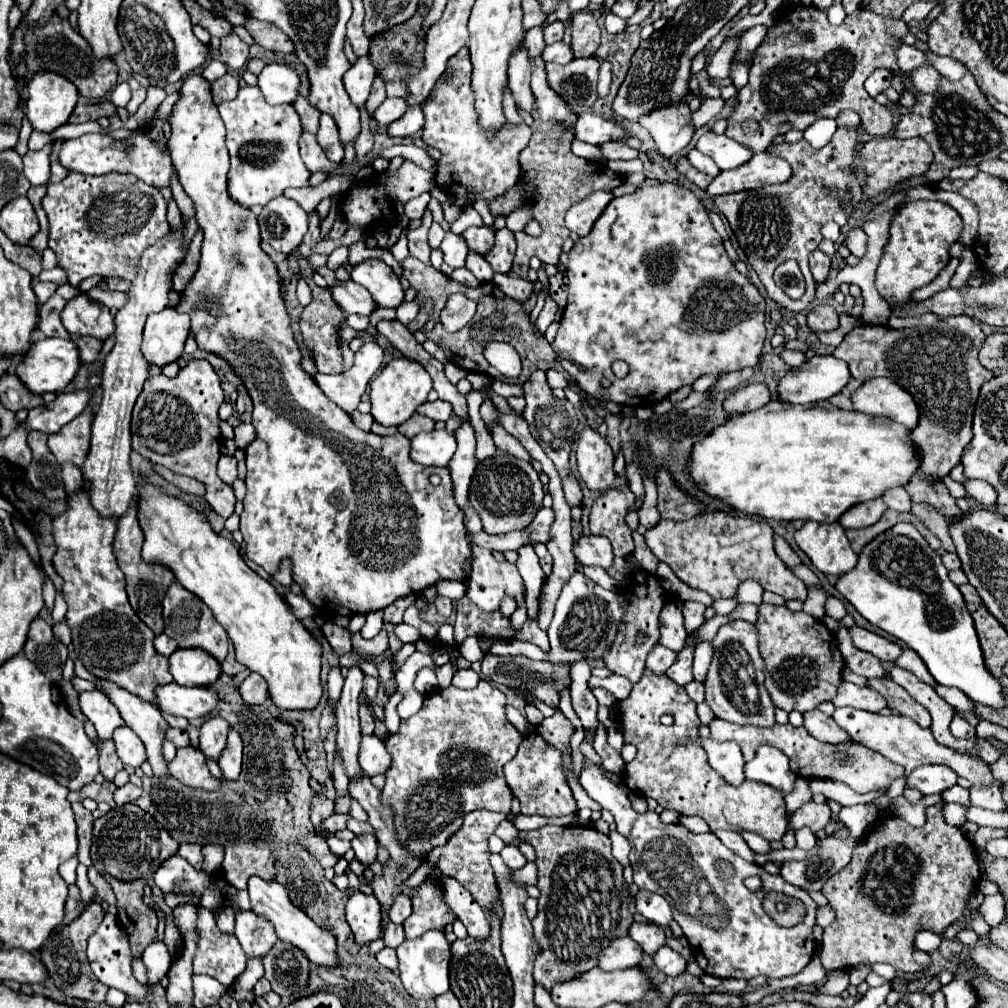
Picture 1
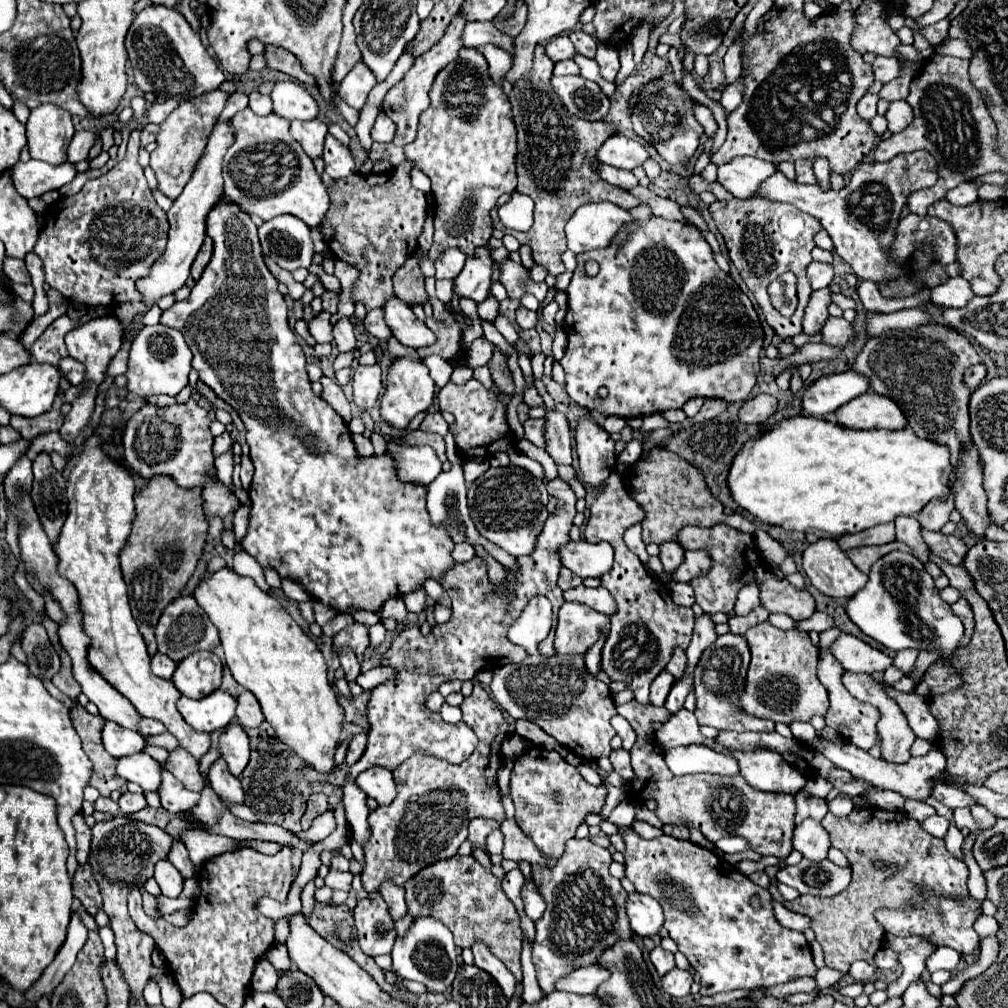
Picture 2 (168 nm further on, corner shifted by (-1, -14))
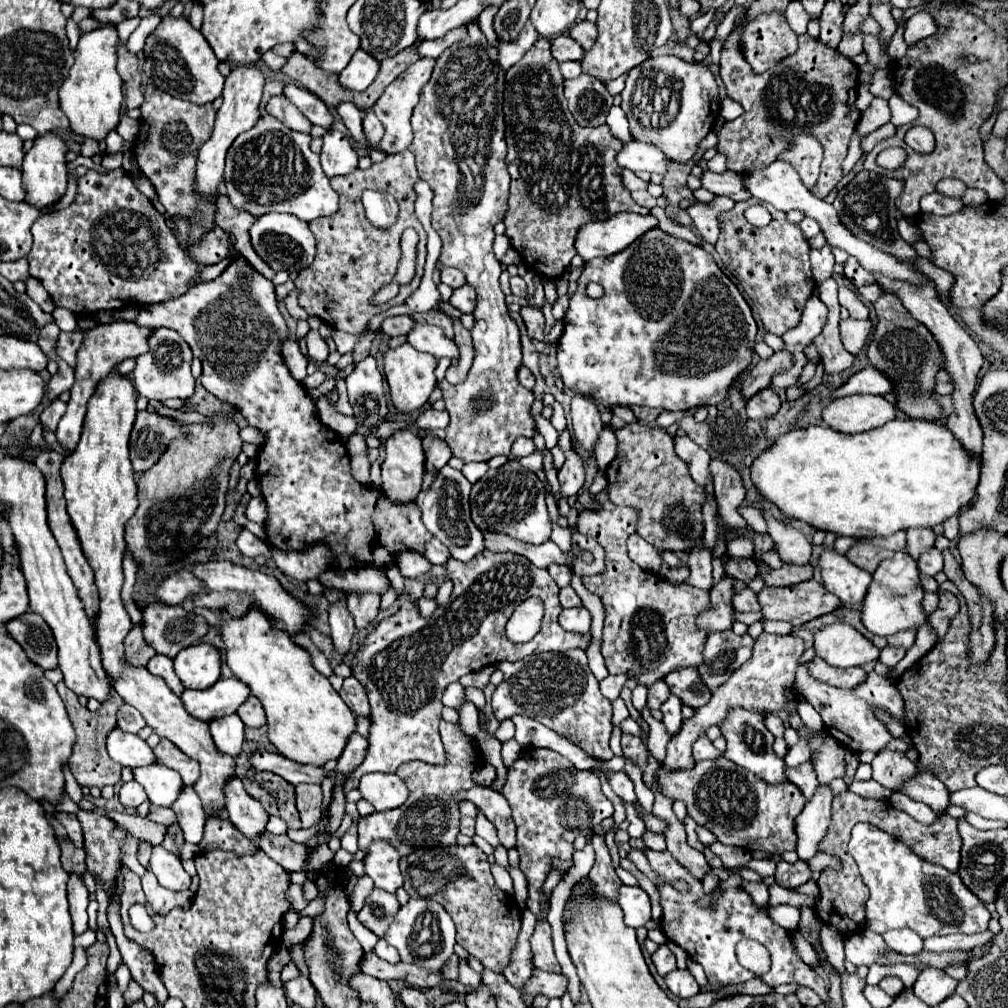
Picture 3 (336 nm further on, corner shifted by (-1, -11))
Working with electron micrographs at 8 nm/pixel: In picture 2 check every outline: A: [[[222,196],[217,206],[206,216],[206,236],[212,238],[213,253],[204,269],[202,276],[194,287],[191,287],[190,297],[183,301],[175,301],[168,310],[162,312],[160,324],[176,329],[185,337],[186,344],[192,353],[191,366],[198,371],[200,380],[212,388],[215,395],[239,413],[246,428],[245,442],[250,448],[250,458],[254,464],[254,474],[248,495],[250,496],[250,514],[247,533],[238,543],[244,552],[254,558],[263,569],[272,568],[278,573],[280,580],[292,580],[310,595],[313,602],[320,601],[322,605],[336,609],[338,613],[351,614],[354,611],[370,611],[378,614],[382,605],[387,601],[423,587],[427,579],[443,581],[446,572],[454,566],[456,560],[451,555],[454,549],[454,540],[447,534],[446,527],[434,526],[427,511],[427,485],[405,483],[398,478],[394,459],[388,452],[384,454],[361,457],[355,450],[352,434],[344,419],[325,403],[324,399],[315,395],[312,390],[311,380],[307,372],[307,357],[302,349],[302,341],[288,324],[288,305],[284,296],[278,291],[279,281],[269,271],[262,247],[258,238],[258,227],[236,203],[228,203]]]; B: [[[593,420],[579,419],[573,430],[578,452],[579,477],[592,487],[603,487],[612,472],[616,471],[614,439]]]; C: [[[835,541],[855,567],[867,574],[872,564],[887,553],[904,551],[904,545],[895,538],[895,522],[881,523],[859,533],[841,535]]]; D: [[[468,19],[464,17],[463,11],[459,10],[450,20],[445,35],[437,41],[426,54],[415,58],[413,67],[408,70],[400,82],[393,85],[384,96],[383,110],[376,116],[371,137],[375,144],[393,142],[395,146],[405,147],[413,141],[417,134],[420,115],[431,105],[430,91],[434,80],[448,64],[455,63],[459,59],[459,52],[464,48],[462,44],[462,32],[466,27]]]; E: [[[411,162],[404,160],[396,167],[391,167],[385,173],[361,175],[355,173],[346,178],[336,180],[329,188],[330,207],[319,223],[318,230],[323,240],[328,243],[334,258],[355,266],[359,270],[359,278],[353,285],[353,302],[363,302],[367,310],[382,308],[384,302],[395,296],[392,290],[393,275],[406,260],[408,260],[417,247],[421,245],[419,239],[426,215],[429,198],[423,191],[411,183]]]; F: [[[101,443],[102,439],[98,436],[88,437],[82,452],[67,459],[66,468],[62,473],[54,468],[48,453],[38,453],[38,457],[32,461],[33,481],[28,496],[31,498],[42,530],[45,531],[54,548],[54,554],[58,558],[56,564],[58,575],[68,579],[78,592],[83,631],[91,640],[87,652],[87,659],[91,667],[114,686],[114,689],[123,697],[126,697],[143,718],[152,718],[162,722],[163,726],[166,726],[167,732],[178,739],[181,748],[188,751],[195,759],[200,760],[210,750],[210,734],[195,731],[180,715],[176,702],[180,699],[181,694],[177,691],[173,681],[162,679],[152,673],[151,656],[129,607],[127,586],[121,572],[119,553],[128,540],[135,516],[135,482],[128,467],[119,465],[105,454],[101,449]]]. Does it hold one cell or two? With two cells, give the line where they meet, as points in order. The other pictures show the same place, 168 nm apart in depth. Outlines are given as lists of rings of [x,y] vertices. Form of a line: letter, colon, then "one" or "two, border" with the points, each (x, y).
A: one
B: one
C: two, border (895, 538), (890, 542), (854, 546), (845, 551)
D: two, border (383, 109), (396, 127), (393, 141)
E: one
F: two, border (61, 473), (65, 483), (65, 495), (67, 498), (66, 516), (57, 537), (51, 542)

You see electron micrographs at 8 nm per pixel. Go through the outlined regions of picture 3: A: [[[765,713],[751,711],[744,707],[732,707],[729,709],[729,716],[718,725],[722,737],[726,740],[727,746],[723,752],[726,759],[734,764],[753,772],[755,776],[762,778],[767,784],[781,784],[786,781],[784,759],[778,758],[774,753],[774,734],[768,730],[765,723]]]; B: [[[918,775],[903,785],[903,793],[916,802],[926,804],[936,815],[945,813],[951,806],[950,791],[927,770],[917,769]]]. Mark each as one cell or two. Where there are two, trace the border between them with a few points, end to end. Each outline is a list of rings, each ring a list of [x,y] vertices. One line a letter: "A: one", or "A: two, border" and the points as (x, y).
A: one
B: one

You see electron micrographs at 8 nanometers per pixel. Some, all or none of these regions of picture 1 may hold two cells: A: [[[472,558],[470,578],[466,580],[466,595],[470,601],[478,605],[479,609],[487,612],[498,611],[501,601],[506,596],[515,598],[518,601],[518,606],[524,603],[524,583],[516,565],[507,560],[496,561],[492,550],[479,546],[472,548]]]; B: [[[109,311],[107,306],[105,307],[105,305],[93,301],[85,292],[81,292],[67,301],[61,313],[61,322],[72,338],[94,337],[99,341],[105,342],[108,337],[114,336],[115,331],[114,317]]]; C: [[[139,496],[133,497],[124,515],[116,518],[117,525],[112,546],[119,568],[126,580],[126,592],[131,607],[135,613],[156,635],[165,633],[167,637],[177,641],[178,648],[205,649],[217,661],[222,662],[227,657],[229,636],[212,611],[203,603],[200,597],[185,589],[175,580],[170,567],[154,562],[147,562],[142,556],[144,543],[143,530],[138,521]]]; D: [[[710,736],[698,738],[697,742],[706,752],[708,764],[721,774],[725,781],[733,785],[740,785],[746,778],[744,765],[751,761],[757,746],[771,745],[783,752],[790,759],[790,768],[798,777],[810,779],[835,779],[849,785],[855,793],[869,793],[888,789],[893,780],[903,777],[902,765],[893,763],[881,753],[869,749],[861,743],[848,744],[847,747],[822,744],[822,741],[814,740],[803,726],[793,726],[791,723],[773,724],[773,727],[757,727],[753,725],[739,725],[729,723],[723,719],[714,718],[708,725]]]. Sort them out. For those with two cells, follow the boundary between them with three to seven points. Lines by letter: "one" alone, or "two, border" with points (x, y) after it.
A: one
B: one
C: two, border (176, 580), (166, 589), (161, 601), (161, 618), (164, 631)
D: two, border (709, 736), (717, 741), (732, 740), (740, 748), (745, 762)

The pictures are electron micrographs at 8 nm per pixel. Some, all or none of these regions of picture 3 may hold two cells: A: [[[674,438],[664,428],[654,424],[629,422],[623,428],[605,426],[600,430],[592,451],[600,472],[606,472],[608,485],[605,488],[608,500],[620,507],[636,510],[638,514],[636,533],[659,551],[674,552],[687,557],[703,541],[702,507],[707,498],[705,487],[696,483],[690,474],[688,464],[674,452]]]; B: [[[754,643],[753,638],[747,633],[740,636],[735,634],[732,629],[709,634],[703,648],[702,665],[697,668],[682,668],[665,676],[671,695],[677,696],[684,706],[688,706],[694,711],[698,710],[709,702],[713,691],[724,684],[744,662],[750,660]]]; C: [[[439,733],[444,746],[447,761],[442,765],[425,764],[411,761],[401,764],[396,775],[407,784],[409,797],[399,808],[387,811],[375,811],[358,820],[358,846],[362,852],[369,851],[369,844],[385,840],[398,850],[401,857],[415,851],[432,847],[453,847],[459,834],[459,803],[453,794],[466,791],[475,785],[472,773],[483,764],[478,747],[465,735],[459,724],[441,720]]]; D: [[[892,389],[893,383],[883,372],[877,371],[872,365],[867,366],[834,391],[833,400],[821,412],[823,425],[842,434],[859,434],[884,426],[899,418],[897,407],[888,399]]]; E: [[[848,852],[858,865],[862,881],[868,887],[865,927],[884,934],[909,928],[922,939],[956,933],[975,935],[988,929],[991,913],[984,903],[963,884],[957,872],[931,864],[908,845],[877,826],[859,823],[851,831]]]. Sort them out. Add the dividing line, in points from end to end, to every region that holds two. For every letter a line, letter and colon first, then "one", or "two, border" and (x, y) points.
A: two, border (612, 428), (617, 440), (617, 446), (615, 454), (605, 468), (606, 471)
B: two, border (697, 668), (697, 673), (701, 679), (713, 690)
C: one
D: two, border (887, 397), (871, 393), (855, 393), (833, 398)
E: one

